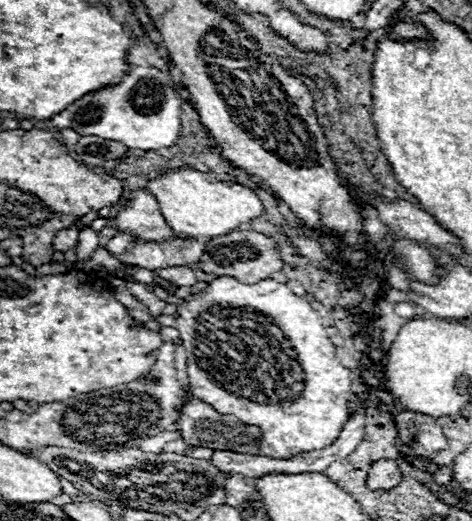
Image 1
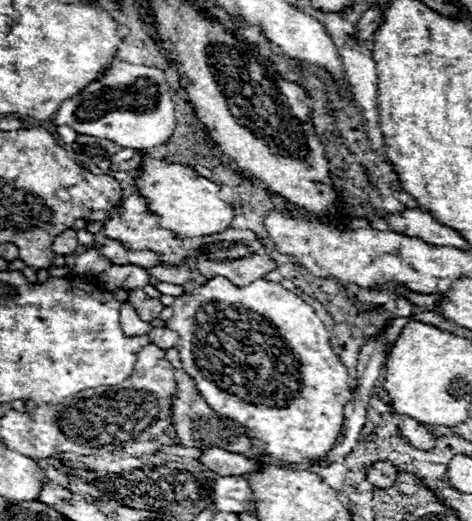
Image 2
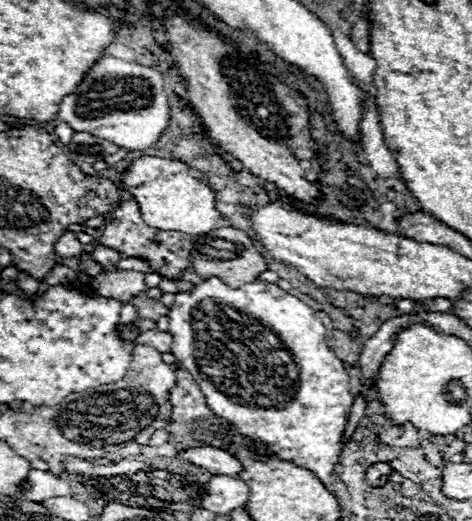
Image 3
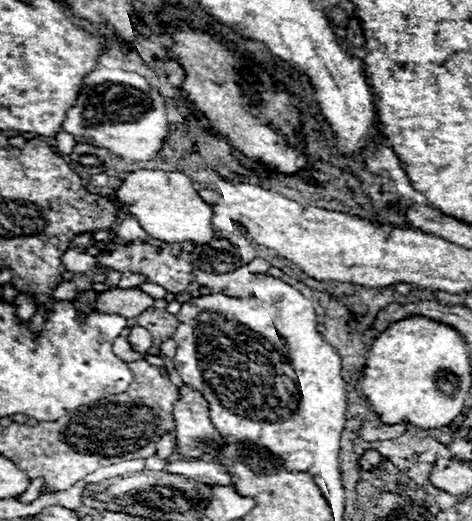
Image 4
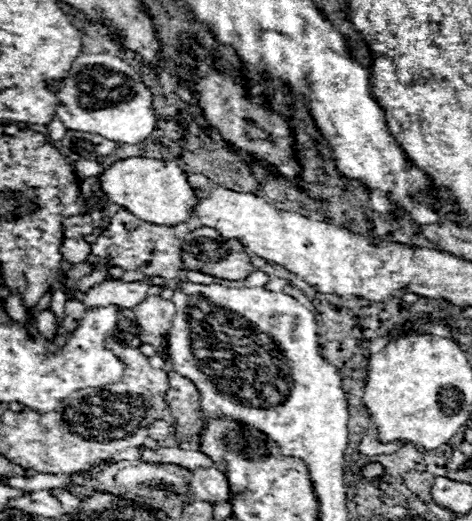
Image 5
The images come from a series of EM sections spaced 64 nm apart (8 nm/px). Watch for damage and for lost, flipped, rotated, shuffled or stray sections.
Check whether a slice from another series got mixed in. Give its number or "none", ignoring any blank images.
none

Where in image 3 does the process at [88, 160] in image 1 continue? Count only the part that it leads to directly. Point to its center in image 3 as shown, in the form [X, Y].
[87, 149]

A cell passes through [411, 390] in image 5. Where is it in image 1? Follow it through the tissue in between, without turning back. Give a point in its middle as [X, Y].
[434, 368]

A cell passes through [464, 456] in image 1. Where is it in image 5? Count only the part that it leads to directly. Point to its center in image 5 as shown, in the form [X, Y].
[459, 498]

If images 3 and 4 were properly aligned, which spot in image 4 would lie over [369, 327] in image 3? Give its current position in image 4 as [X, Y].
[364, 314]

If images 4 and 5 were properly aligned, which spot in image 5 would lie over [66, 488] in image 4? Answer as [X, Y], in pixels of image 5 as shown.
[61, 475]

